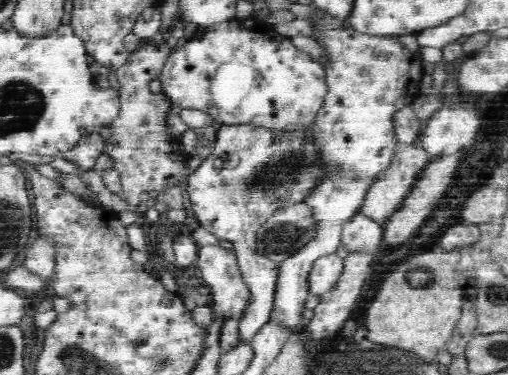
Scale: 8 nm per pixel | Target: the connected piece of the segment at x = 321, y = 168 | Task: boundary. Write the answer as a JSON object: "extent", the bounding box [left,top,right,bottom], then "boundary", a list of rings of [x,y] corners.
{"extent":[187,119,331,341],"boundary":[[[315,119],[306,124],[283,126],[273,128],[263,123],[257,123],[259,127],[251,123],[223,124],[217,133],[213,155],[204,158],[203,163],[190,175],[187,183],[187,193],[190,203],[187,205],[190,214],[198,222],[198,225],[207,228],[217,237],[231,241],[234,244],[234,252],[243,270],[243,278],[247,286],[253,292],[253,303],[247,309],[245,317],[239,322],[241,341],[251,341],[252,337],[268,323],[269,312],[272,306],[272,297],[278,278],[280,261],[271,260],[267,254],[259,252],[257,248],[257,233],[269,217],[277,211],[306,202],[315,191],[321,189],[321,183],[331,175],[329,162],[325,160],[323,146],[315,138]]]}

